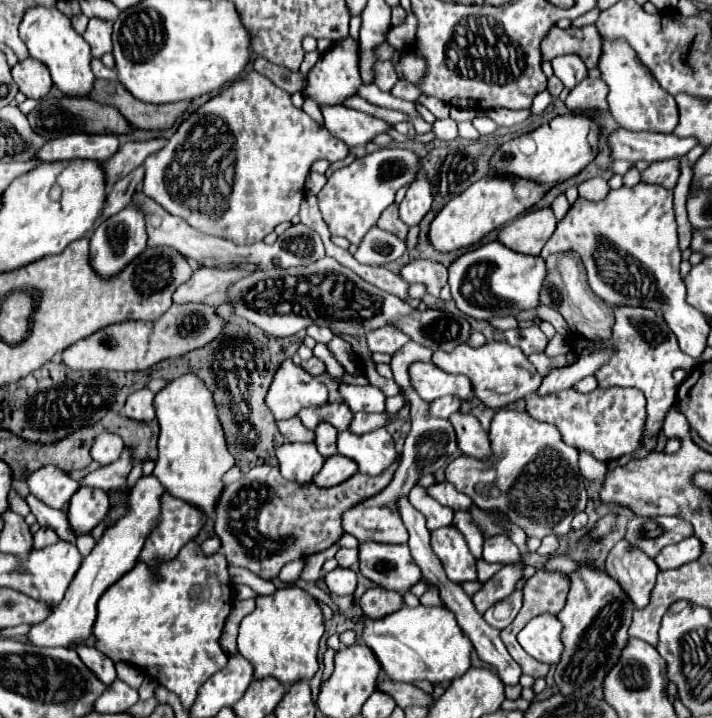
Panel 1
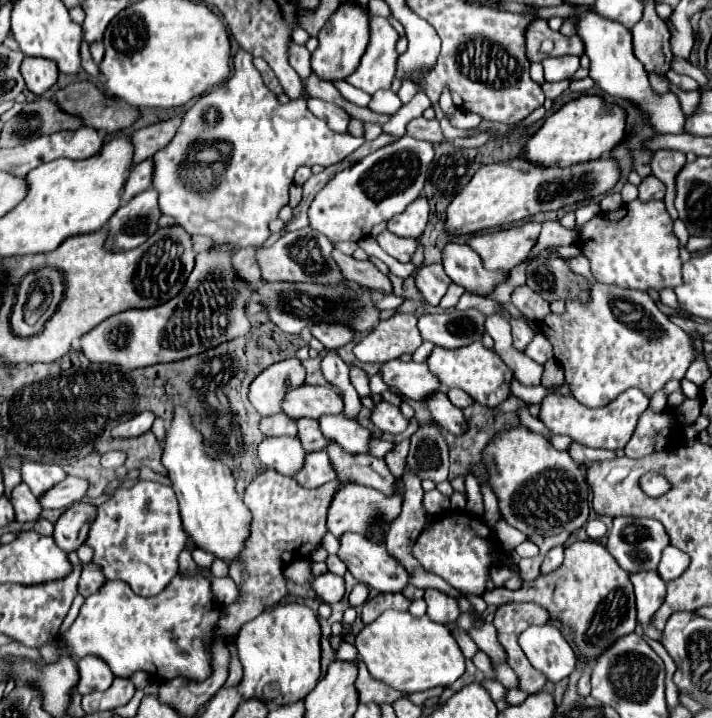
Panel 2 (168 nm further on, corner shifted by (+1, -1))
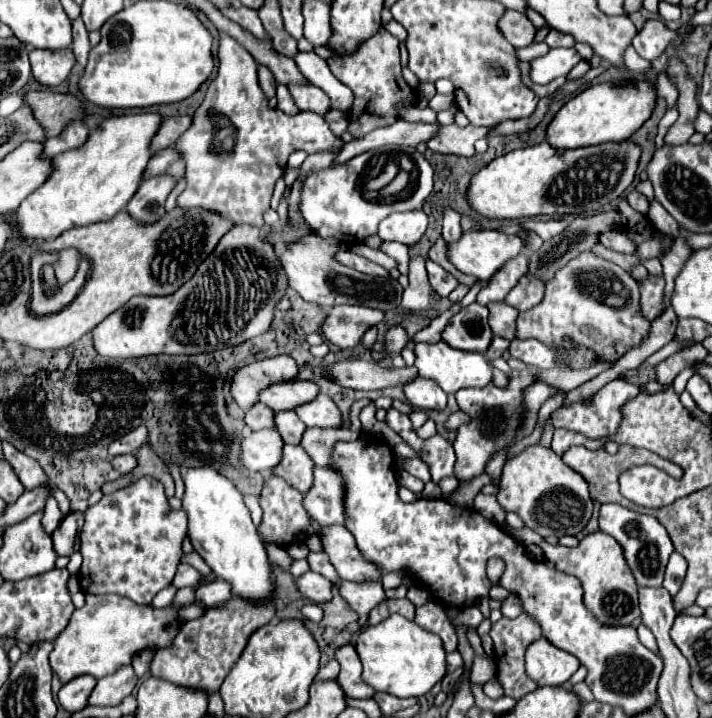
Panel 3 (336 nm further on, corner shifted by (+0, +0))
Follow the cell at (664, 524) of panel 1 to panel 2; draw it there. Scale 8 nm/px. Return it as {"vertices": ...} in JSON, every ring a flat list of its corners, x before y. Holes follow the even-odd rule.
{"vertices":[[616,517,614,527,608,533,608,551,618,561,618,565,634,573,636,569,656,569,660,561,660,553,670,545,670,537,664,525,656,519,634,519,634,517]]}

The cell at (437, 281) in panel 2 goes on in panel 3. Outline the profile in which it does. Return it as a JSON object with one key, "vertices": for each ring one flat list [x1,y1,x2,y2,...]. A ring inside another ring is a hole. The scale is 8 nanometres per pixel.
{"vertices":[[427,260,427,272,429,272,429,282,439,296,449,296,459,284,453,274,449,274,445,268,441,268,431,260]]}

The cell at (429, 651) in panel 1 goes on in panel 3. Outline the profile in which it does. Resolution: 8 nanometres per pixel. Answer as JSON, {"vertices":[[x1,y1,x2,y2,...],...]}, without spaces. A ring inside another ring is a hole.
{"vertices":[[391,616,377,626,367,626,359,632,355,648,363,664,361,678,377,692,389,692,399,698,419,698,445,676,445,650,441,638,425,632,403,616]]}

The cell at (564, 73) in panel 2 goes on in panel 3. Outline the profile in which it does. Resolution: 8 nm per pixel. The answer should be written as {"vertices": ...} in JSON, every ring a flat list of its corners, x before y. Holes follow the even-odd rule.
{"vertices":[[551,48,545,56,531,60,529,78,535,84,549,84,559,76,567,76,579,60,581,56,575,48]]}

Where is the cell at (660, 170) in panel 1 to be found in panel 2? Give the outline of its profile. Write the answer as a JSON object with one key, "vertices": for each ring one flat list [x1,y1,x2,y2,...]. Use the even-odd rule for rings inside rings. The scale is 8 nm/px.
{"vertices":[[648,175,642,179,642,183,638,185,638,199,640,201,650,201,650,199,664,199,666,195,666,185,656,179,654,175]]}

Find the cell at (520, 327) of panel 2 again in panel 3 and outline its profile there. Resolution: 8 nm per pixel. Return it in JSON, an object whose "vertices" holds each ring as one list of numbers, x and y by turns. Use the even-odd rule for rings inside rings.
{"vertices":[[491,302,487,304,489,308,489,326,495,336,513,340,515,338,515,320,517,320,517,310,505,302]]}

